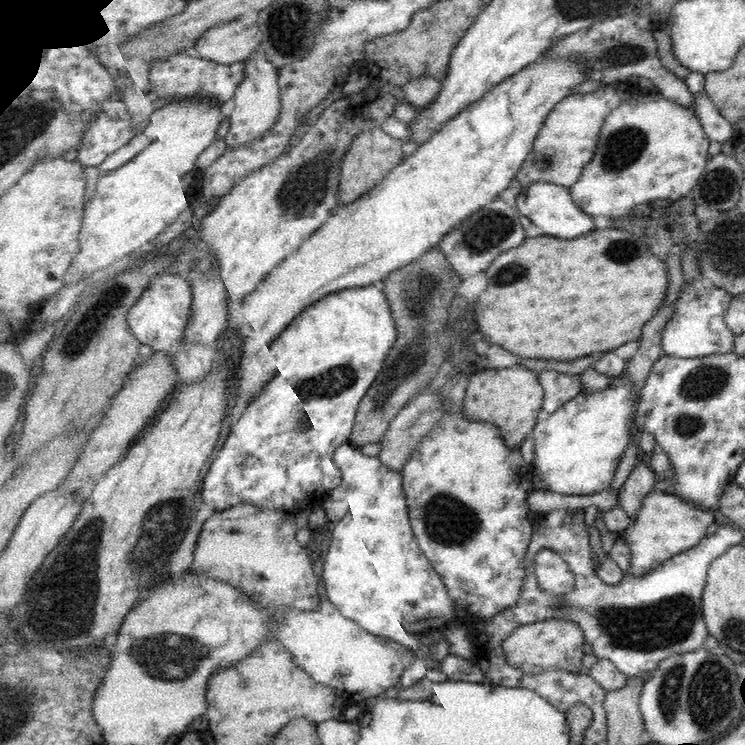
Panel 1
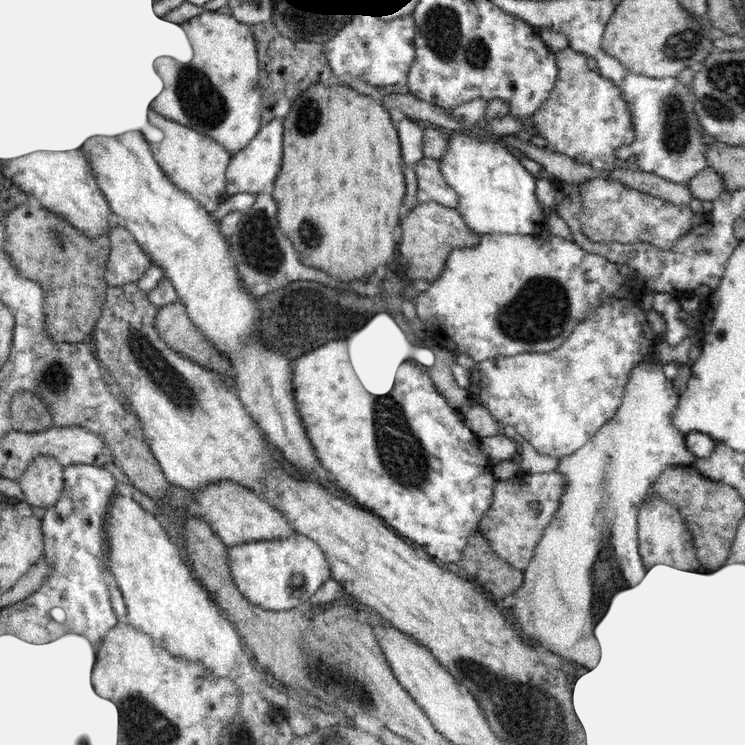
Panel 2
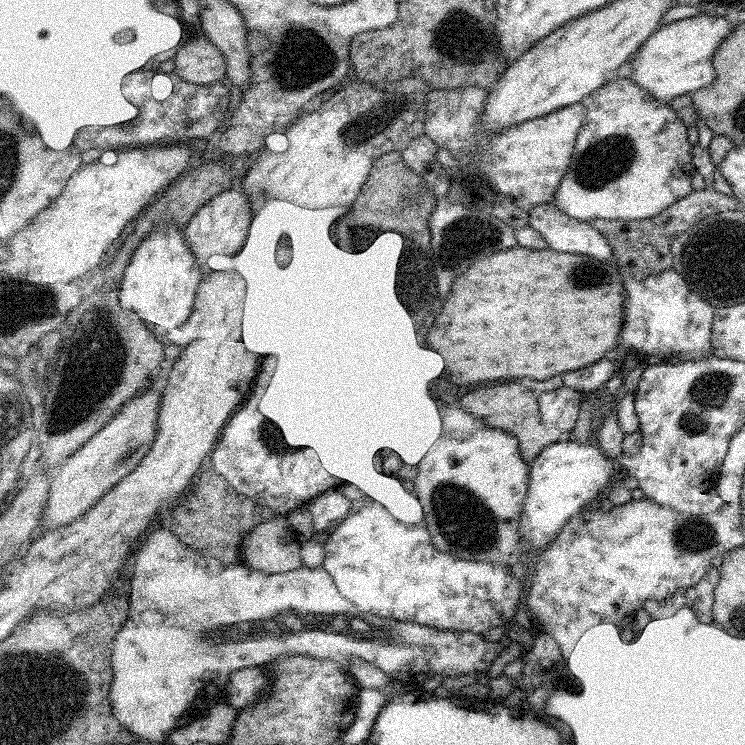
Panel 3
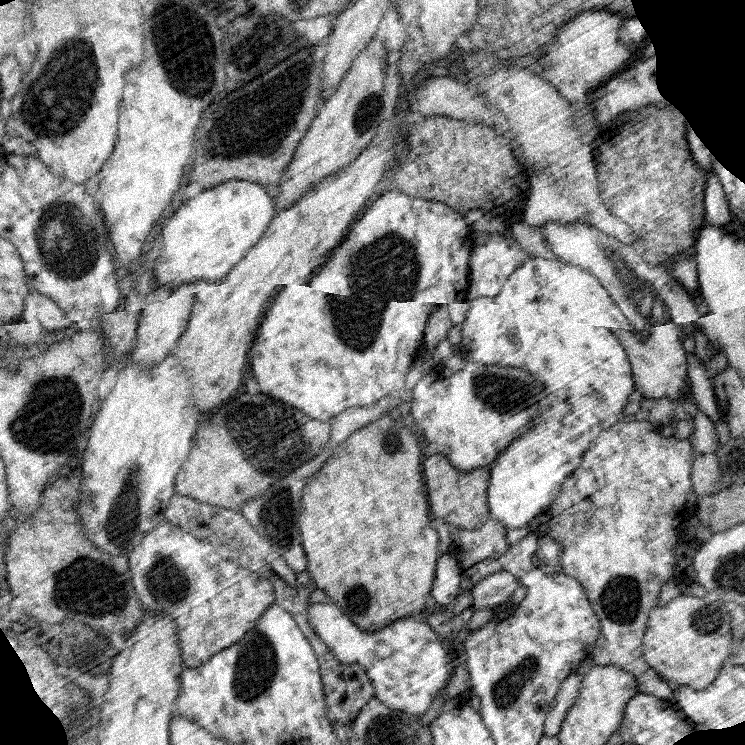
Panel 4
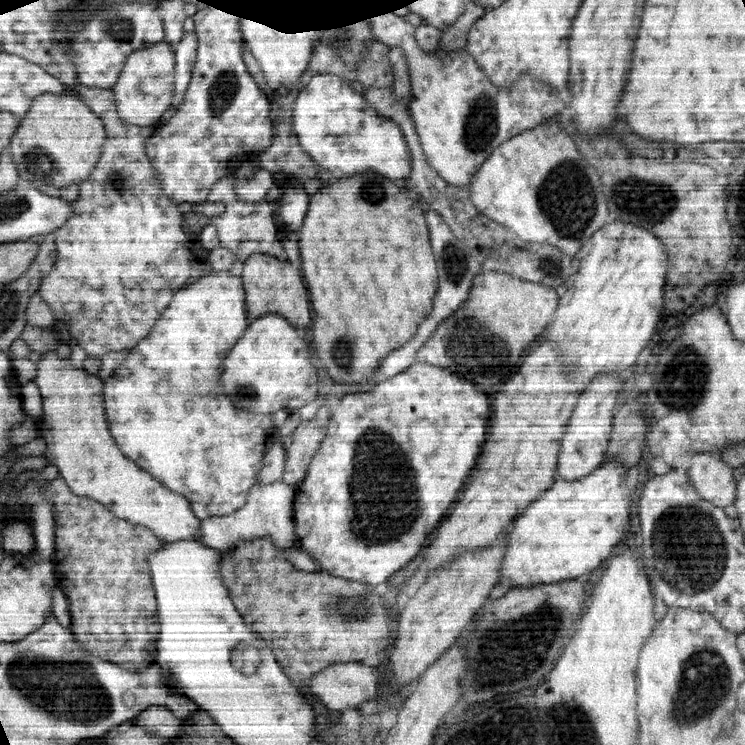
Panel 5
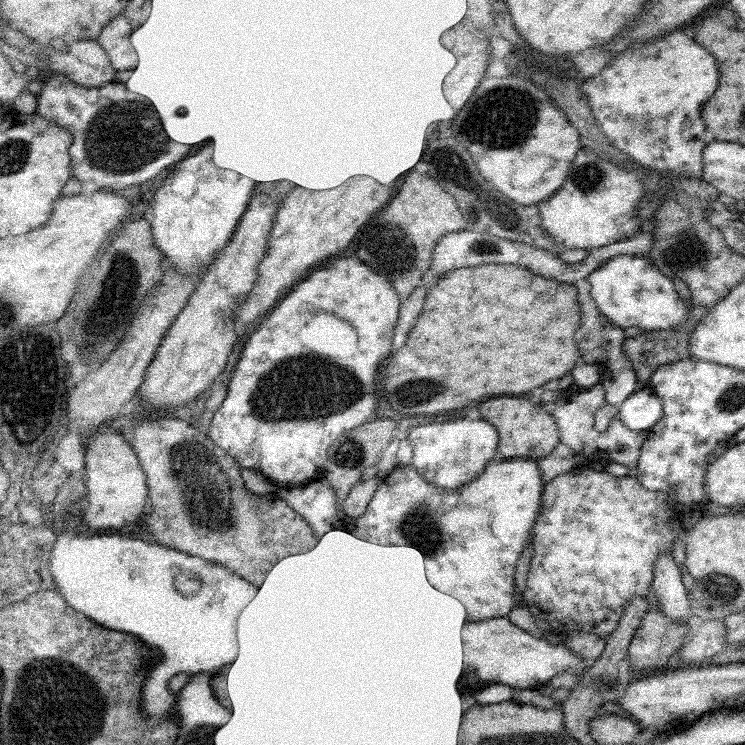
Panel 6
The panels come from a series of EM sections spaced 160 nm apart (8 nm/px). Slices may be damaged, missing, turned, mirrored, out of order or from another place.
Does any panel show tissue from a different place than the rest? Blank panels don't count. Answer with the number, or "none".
none

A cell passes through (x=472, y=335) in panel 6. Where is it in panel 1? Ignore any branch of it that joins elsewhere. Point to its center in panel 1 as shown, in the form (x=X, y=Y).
(x=565, y=299)

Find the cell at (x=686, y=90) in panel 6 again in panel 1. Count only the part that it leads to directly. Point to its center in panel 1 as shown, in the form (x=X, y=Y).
(x=709, y=31)

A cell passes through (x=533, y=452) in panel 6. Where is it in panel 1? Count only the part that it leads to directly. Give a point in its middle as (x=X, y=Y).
(x=513, y=398)

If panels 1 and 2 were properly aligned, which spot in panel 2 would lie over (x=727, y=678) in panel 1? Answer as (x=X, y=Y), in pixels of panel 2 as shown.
(x=737, y=61)

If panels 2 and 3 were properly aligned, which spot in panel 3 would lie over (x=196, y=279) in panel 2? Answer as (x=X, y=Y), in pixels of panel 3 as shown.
(x=429, y=181)

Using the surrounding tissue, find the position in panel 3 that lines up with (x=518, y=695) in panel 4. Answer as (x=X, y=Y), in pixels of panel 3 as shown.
(x=719, y=399)

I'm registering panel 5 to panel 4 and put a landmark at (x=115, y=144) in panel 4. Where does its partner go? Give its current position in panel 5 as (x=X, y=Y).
(x=644, y=639)

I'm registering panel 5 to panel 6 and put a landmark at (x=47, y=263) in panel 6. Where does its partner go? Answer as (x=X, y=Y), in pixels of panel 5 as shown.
(x=595, y=674)

